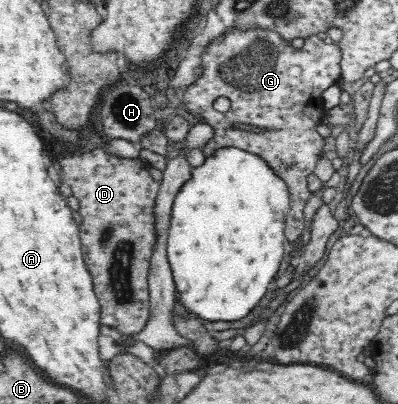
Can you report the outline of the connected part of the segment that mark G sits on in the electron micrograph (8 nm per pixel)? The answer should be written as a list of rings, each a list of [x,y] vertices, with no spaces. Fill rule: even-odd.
[[[230,28],[208,42],[202,52],[202,76],[185,88],[182,102],[186,111],[202,114],[215,128],[212,138],[200,148],[205,156],[214,154],[214,150],[220,150],[220,147],[233,146],[264,158],[284,179],[290,199],[285,220],[286,240],[300,238],[304,230],[302,210],[311,193],[306,185],[306,176],[314,172],[324,144],[324,139],[313,128],[325,122],[323,94],[340,78],[341,55],[338,44],[329,46],[316,35],[290,42],[268,28]],[[220,97],[231,102],[227,112],[214,109],[214,101]],[[233,122],[271,129],[257,134],[226,128]]]

